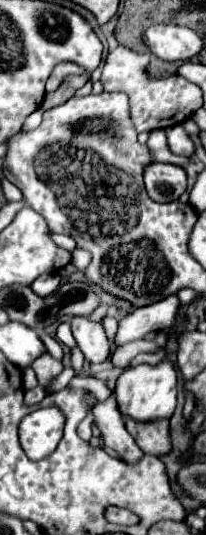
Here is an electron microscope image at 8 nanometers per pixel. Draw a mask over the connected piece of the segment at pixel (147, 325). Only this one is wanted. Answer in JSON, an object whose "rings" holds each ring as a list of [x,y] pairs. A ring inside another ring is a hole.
{"rings":[[[168,296],[150,306],[136,308],[134,312],[130,312],[120,320],[114,342],[126,344],[126,342],[144,338],[150,332],[172,328],[178,318],[178,310],[180,310],[178,296]]]}

